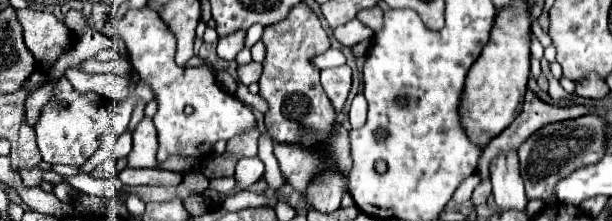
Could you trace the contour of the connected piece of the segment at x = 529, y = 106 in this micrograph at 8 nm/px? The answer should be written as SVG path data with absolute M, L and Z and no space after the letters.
M528 90L520 116L508 128L504 128L496 138L492 138L486 146L486 150L482 152L482 158L478 164L478 176L482 180L490 178L490 162L498 154L504 154L508 150L518 150L530 138L530 134L534 134L534 130L540 130L542 126L546 126L550 122L584 116L588 112L590 112L590 108L586 108L586 106L570 106L570 108L564 106L562 108L562 106L546 104Z

